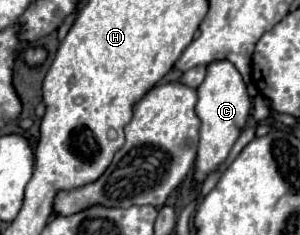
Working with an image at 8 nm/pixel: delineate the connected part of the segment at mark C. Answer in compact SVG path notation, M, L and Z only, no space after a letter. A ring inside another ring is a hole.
M229 61L211 63L205 81L197 87L197 93L199 93L199 101L195 105L195 113L201 119L201 131L199 131L201 139L199 139L199 151L193 171L193 185L201 185L213 171L219 169L221 163L225 163L251 113L251 97L247 95L239 71Z

